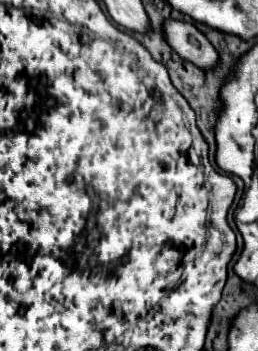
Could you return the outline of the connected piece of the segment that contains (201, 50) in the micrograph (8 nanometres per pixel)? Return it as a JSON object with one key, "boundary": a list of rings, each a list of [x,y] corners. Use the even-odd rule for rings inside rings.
{"boundary":[[[166,21],[164,35],[170,47],[182,55],[182,59],[188,59],[196,67],[204,67],[204,71],[210,71],[218,67],[218,53],[210,45],[210,41],[194,27],[194,23],[184,21]]]}

